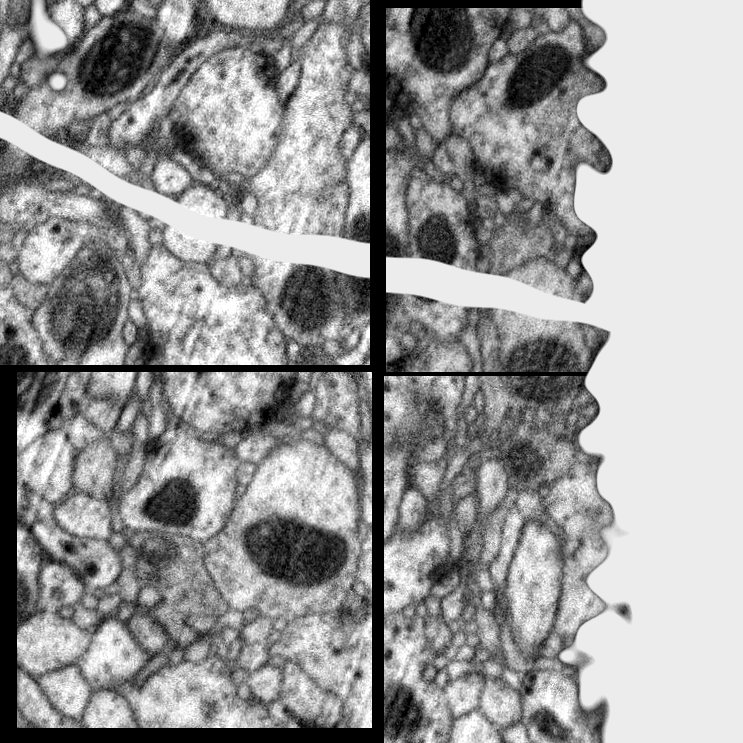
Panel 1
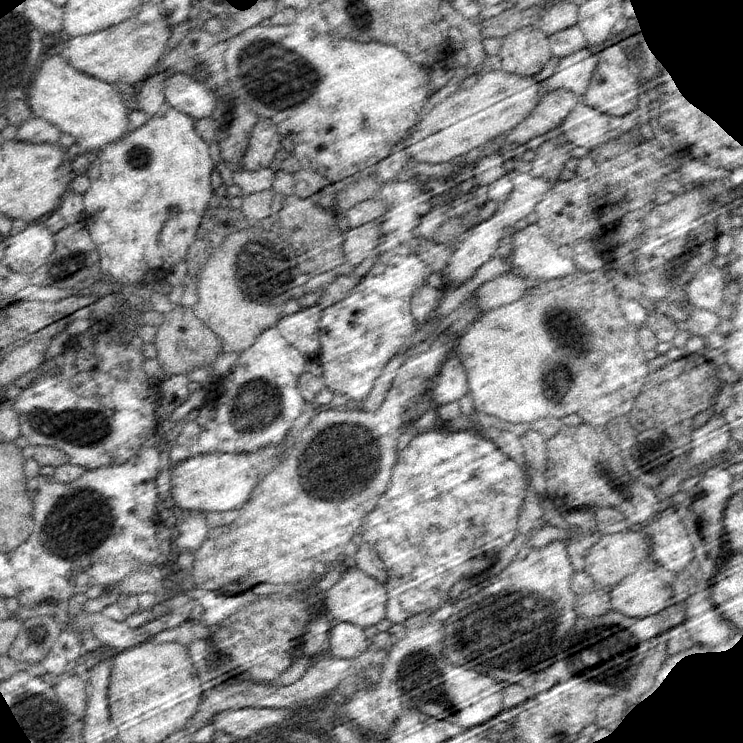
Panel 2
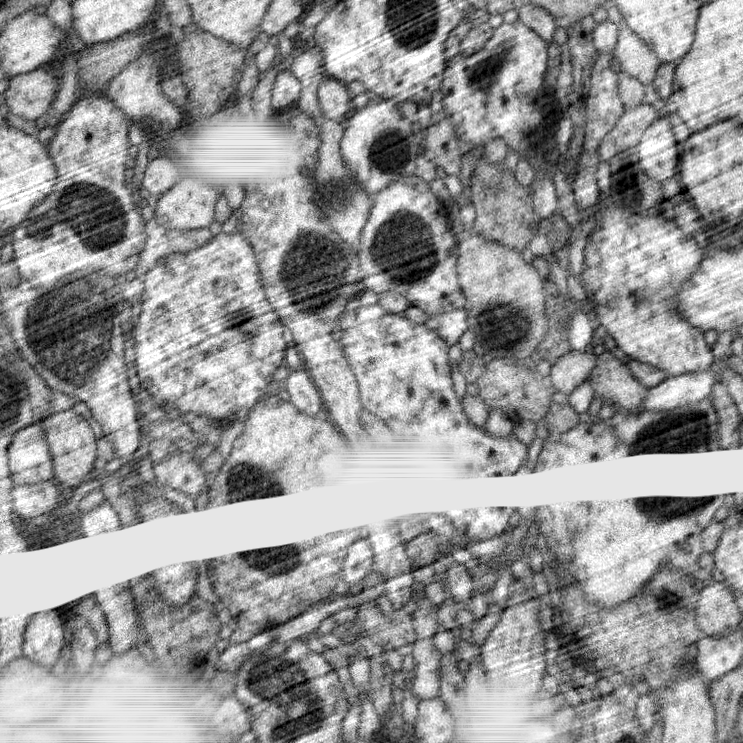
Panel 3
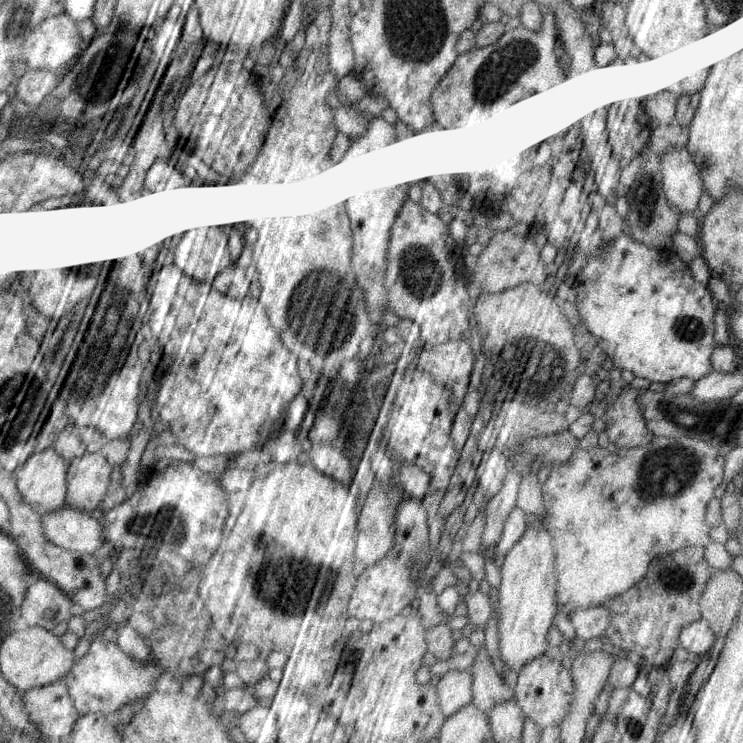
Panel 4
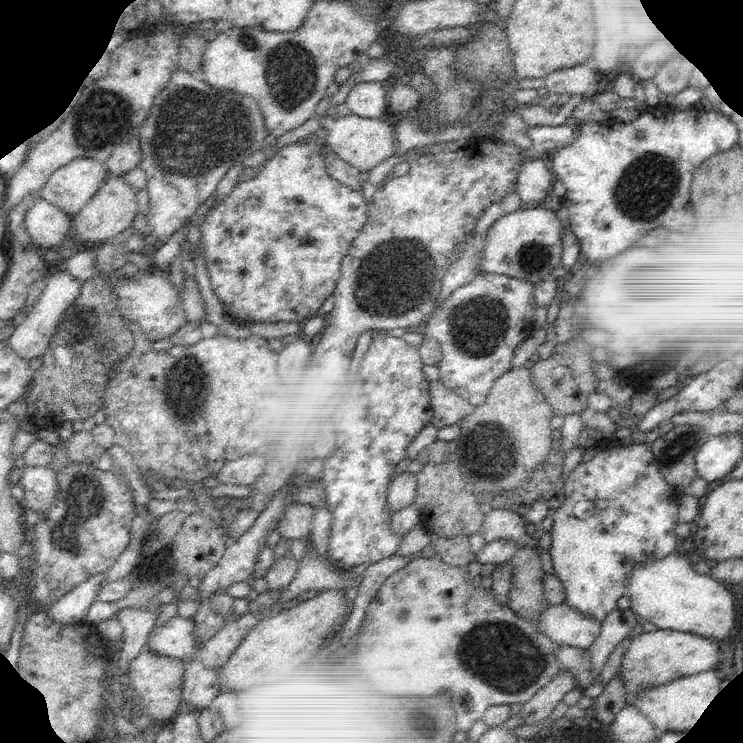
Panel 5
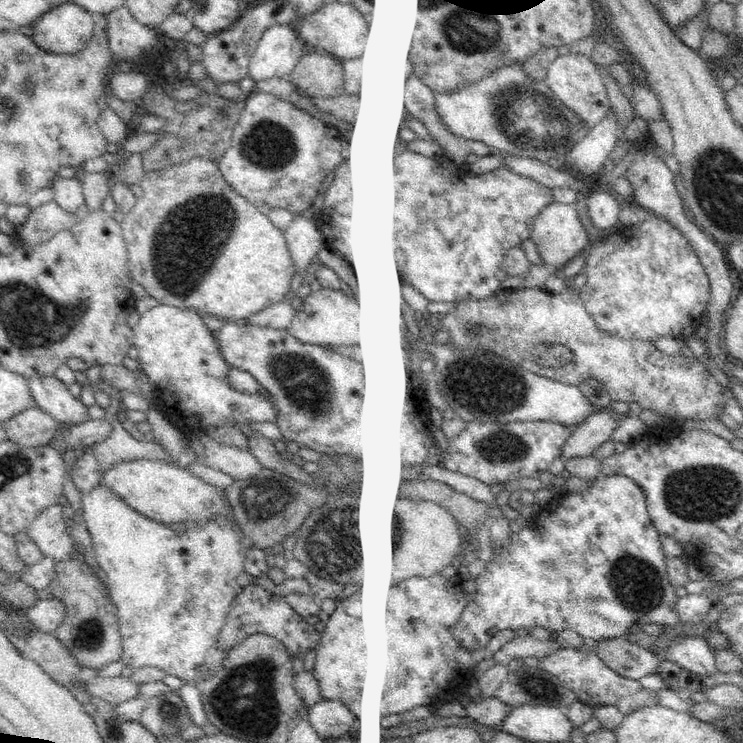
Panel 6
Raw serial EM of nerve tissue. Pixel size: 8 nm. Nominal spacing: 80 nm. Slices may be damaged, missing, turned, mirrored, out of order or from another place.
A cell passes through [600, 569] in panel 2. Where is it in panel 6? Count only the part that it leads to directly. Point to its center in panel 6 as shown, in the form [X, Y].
[315, 75]

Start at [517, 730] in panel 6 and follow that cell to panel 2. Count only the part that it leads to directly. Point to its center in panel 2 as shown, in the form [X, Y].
[26, 252]

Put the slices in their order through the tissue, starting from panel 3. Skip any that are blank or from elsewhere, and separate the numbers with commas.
3, 5, 2, 4, 1, 6

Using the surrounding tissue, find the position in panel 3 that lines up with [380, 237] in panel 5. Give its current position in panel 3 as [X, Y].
[273, 253]

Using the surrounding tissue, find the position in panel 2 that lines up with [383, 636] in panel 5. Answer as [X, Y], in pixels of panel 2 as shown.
[389, 107]

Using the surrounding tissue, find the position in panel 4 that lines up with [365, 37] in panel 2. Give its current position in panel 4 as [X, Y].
[649, 569]

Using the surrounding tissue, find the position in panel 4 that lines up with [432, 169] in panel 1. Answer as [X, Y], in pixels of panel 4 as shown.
[417, 197]

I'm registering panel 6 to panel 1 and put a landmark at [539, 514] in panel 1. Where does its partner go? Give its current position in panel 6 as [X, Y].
[210, 504]

